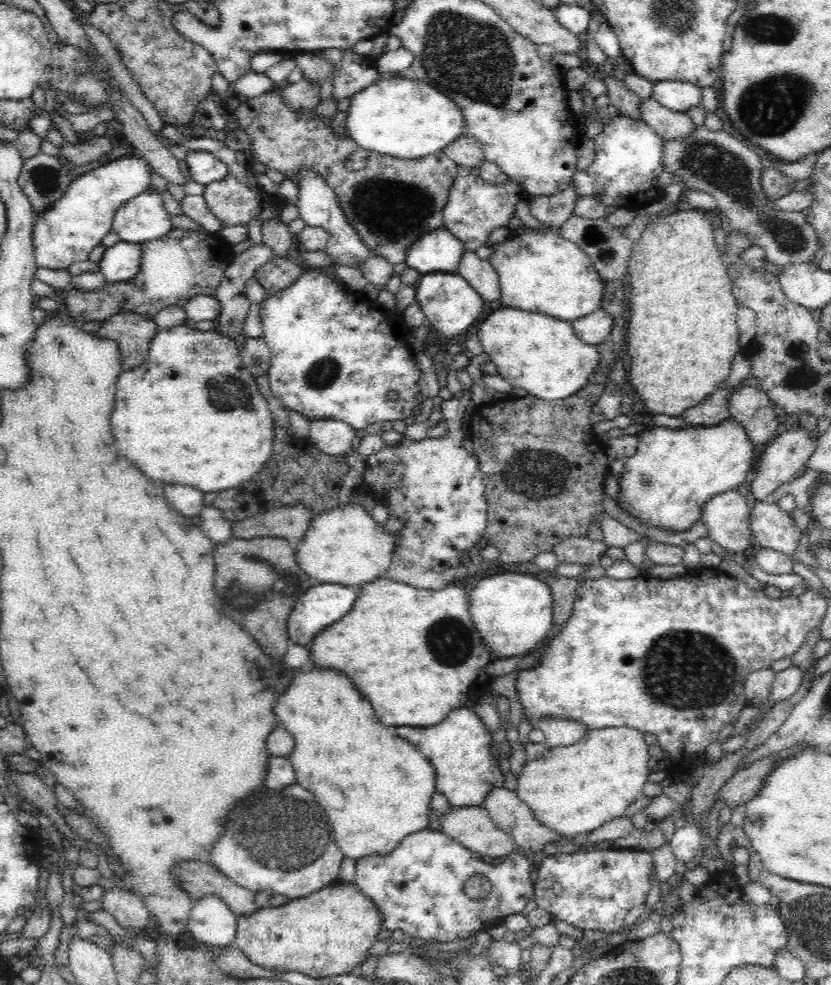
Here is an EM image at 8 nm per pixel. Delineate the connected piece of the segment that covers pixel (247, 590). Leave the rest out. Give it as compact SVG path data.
M262 537L250 540L228 538L214 547L216 596L236 624L240 624L260 645L266 656L282 661L290 645L287 620L296 601L316 582L296 563L296 549L284 538Z

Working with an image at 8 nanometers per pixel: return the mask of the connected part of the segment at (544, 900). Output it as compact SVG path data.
M596 844L582 846L588 852L544 855L533 884L534 902L553 920L561 920L581 931L617 932L622 928L626 914L646 902L654 872L653 854L614 846L606 850L596 848Z

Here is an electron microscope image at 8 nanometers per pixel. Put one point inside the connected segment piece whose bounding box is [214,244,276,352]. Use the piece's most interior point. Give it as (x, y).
(231, 294)

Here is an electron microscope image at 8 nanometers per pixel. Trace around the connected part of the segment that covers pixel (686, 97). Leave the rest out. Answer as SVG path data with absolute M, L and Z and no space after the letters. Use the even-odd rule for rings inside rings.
M654 80L652 92L653 100L674 112L686 113L702 99L702 89L686 81Z

